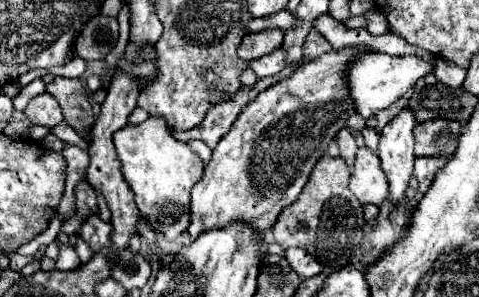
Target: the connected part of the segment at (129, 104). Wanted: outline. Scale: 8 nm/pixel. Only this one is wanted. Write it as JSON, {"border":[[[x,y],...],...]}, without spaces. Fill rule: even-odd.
{"border":[[[116,69],[116,77],[112,79],[110,83],[110,89],[108,89],[108,95],[106,95],[106,101],[102,105],[102,111],[92,127],[92,133],[90,133],[90,147],[88,147],[88,153],[90,153],[90,159],[92,159],[92,165],[88,167],[88,173],[86,173],[86,179],[90,181],[90,185],[94,189],[98,189],[110,211],[112,211],[112,227],[114,227],[114,233],[112,233],[112,243],[116,249],[126,249],[128,247],[128,241],[132,235],[138,235],[136,231],[136,223],[140,219],[140,215],[136,213],[136,203],[134,203],[134,193],[132,189],[128,187],[128,183],[124,181],[124,175],[122,175],[122,163],[116,155],[116,149],[114,149],[114,143],[112,143],[112,135],[122,129],[126,123],[128,123],[128,115],[134,111],[136,107],[136,99],[138,99],[138,87],[134,83],[134,77],[130,77],[128,73],[124,73],[122,69]]]}

